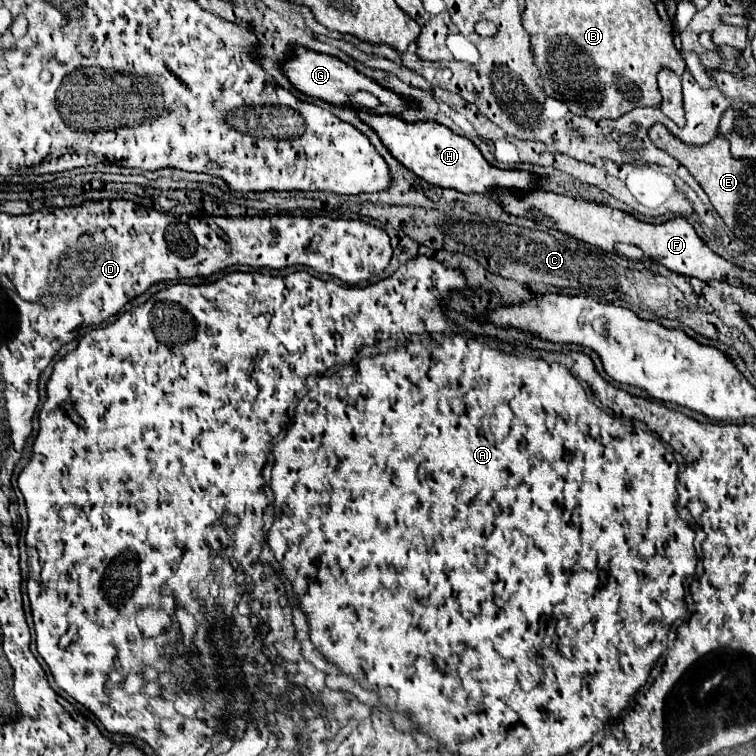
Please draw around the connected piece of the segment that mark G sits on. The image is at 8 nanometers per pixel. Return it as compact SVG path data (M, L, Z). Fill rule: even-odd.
M294 47L292 49L292 59L288 59L288 63L284 63L284 75L286 79L292 83L292 87L296 87L300 93L304 95L310 95L310 97L318 97L318 99L324 99L332 105L338 105L338 107L350 107L350 109L356 109L352 103L350 103L350 95L356 93L356 91L368 91L372 93L376 99L378 99L378 107L374 109L374 113L378 115L400 115L404 109L408 109L408 103L396 95L394 91L390 89L384 89L380 87L376 81L364 77L362 73L358 73L356 69L348 67L346 63L342 63L338 57L332 57L332 55L324 55L324 53L316 53L316 51L308 51L306 47Z

